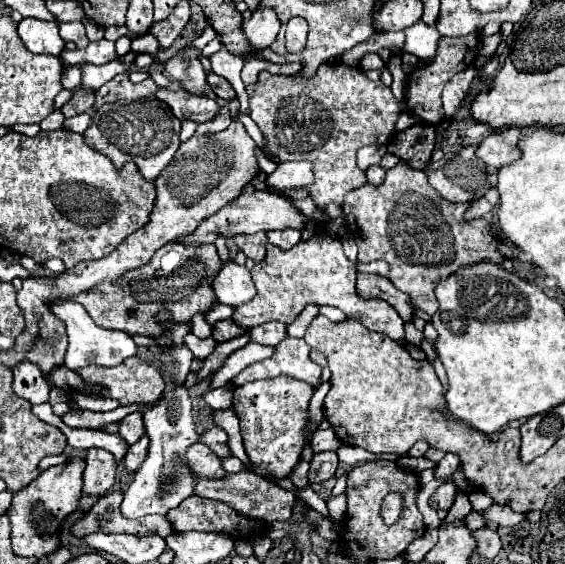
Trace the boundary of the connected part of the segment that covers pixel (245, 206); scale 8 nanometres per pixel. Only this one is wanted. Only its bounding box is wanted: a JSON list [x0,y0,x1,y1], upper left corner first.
[175,190,307,246]

